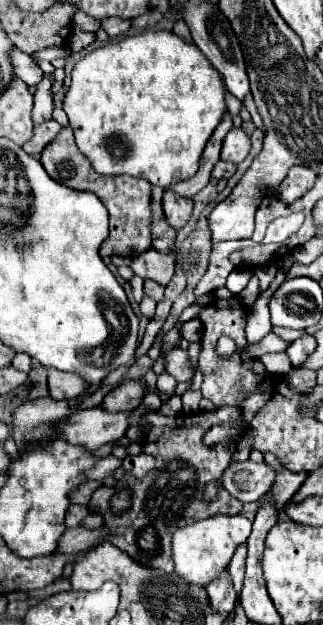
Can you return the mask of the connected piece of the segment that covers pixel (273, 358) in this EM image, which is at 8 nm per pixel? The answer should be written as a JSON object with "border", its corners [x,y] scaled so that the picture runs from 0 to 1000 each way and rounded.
{"border":[[[827,565],[808,571],[808,578],[820,581],[820,590],[845,600],[882,600],[901,590],[901,581],[882,565]]]}

